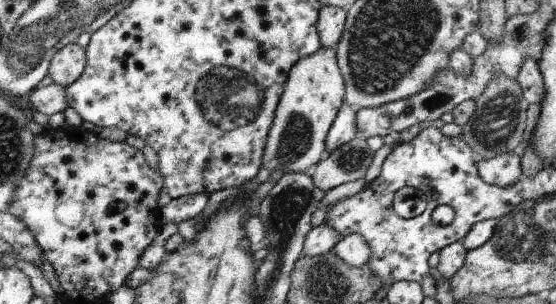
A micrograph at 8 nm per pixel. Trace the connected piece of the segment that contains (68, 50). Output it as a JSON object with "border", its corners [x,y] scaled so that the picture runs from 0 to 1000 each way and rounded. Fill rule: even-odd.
{"border":[[[142,141],[115,148],[86,220],[97,273],[121,289],[149,243],[155,214],[155,158]]]}

